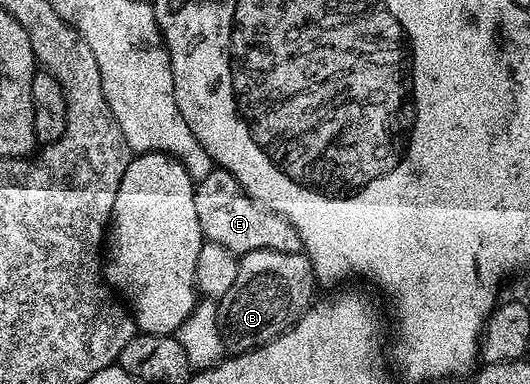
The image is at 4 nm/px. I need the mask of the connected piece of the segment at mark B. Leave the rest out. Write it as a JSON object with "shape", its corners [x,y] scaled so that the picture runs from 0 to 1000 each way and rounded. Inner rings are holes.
{"shape":[[[483,654],[453,667],[443,742],[436,742],[436,753],[428,753],[428,763],[409,789],[409,852],[417,859],[419,896],[434,917],[453,919],[479,914],[483,904],[526,878],[542,854],[557,849],[568,833],[572,813],[583,807],[594,779],[591,747],[594,750],[591,682],[574,659]]]}

